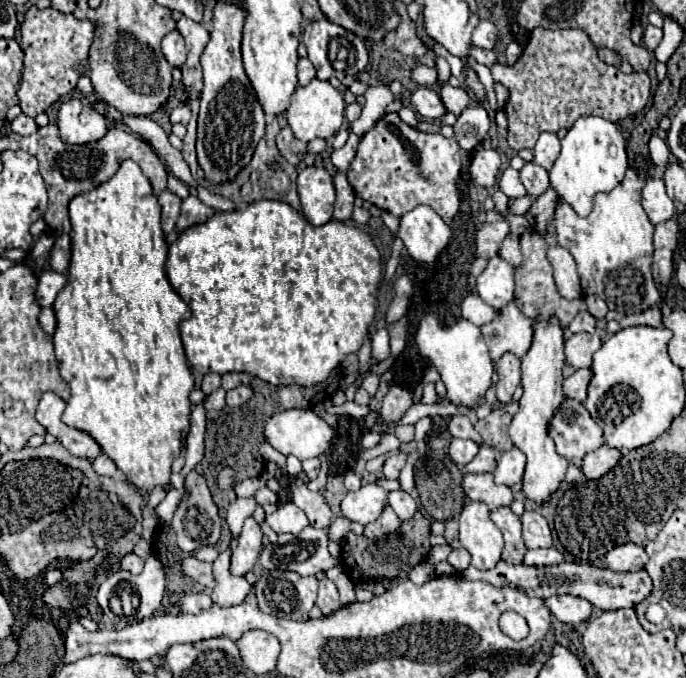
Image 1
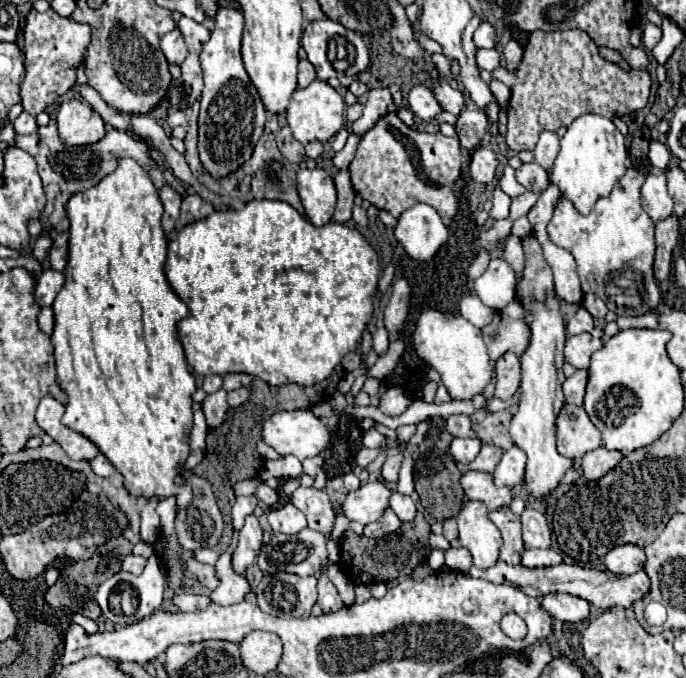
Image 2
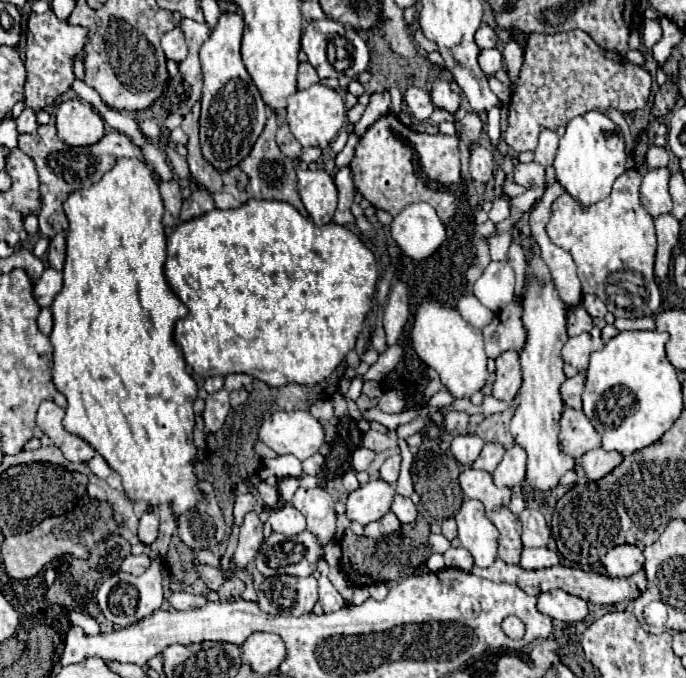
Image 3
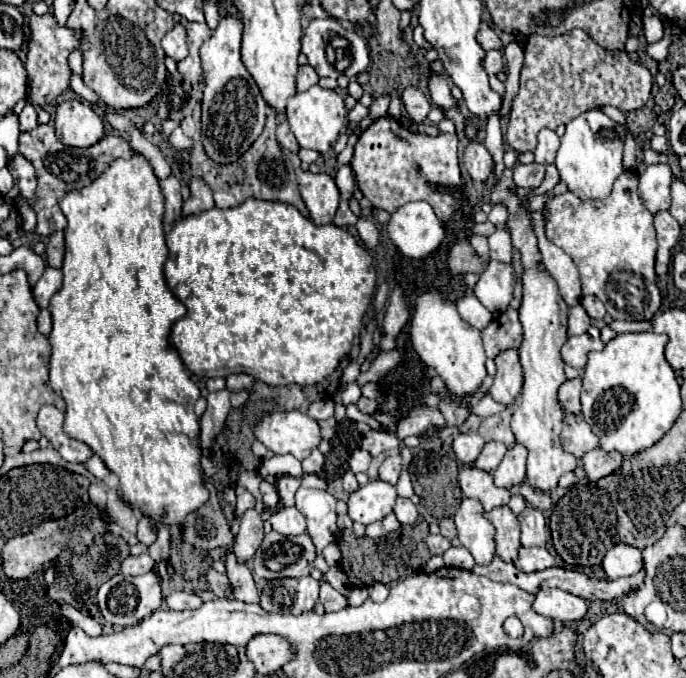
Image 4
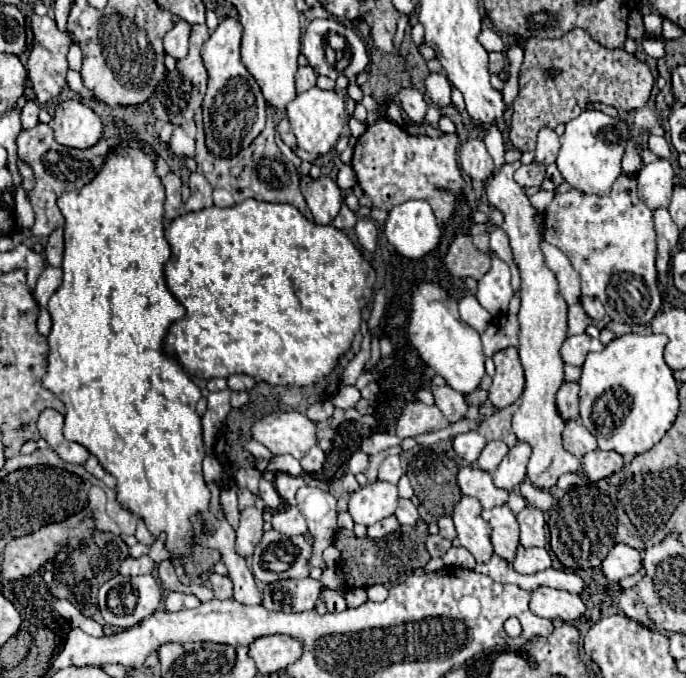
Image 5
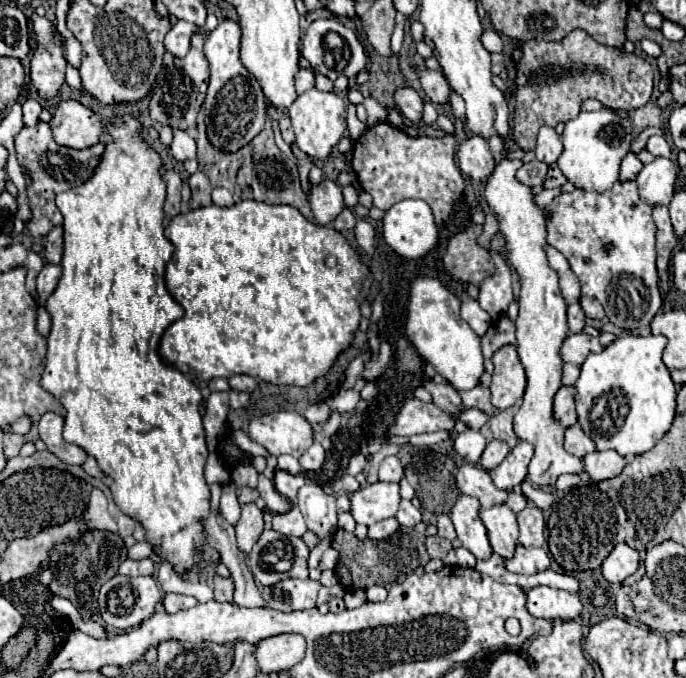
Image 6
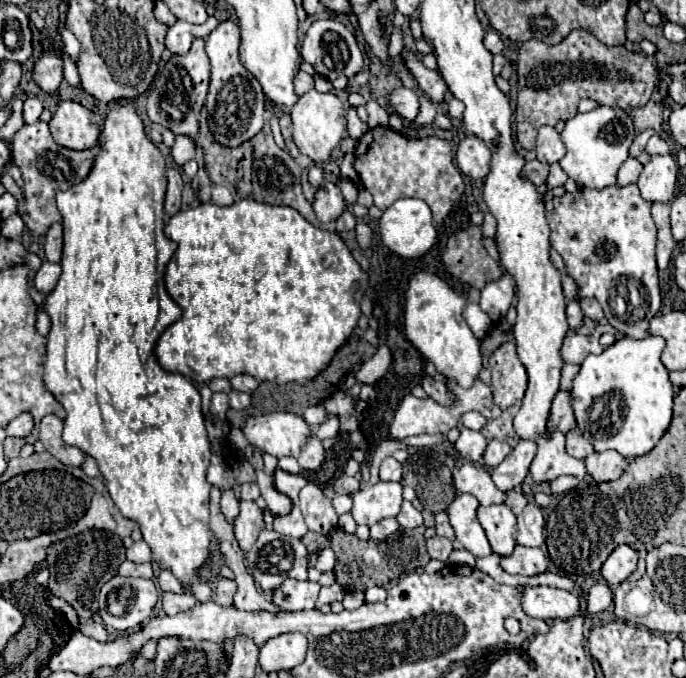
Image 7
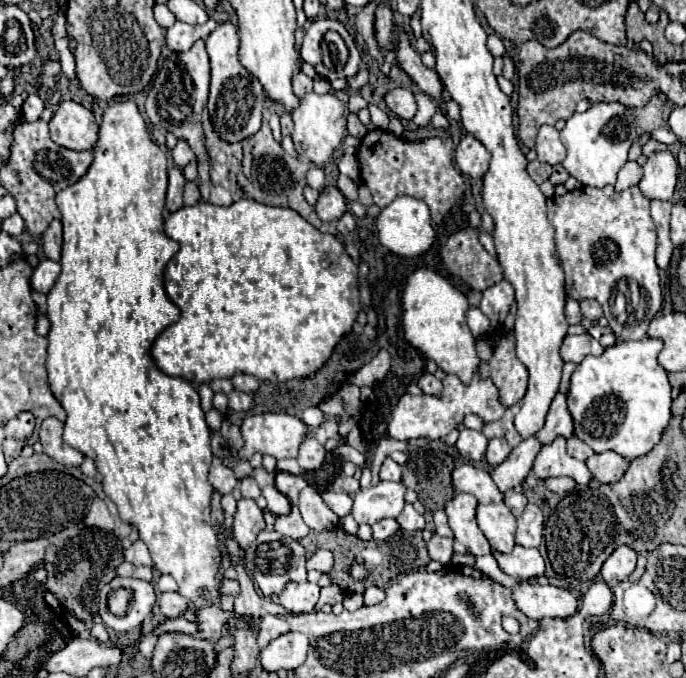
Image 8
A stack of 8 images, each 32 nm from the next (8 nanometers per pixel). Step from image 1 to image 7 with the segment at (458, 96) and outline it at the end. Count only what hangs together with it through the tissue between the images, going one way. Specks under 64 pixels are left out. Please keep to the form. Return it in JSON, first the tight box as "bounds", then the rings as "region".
{"bounds":[404,52,448,102],"region":[[[404,52],[404,60],[406,66],[410,68],[410,72],[416,76],[420,90],[424,90],[424,94],[432,100],[432,102],[444,102],[448,86],[444,84],[444,78],[440,76],[438,70],[428,70],[414,54]]]}

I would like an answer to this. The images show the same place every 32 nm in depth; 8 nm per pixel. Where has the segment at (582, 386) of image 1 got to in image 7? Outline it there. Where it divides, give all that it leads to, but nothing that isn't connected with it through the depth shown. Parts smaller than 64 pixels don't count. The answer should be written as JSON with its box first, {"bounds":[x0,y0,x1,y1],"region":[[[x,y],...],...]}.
{"bounds":[550,390,576,434],"region":[[[558,390],[552,402],[552,414],[550,414],[550,430],[562,430],[564,434],[576,426],[576,418],[572,412],[570,402],[570,390]]]}

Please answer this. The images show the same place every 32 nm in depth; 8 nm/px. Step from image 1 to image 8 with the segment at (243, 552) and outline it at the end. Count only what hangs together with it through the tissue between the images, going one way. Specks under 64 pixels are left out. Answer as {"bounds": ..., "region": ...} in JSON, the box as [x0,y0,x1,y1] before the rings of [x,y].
{"bounds":[234,500,264,550],"region":[[[238,500],[238,512],[234,516],[234,538],[238,540],[240,548],[246,550],[248,544],[252,544],[252,540],[256,540],[258,532],[264,530],[264,518],[262,518],[262,510],[256,506],[254,500]]]}

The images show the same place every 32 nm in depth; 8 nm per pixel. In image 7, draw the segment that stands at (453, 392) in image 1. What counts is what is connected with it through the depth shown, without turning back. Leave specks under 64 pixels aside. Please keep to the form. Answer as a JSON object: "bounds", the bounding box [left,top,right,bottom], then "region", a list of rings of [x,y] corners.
{"bounds":[404,272,482,388],"region":[[[418,272],[412,276],[406,290],[404,332],[416,350],[430,360],[440,374],[456,380],[456,384],[462,388],[470,388],[482,370],[482,354],[480,340],[462,318],[464,304],[466,300],[458,296],[444,280],[428,272]]]}

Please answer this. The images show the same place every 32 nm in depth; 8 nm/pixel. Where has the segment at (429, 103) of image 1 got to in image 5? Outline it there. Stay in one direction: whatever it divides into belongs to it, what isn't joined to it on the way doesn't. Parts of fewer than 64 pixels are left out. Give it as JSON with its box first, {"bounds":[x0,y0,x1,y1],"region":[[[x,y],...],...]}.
{"bounds":[396,88,428,122],"region":[[[402,88],[398,94],[396,94],[396,100],[400,102],[400,106],[404,108],[406,116],[412,120],[412,122],[422,122],[424,116],[426,116],[426,110],[428,110],[428,102],[426,98],[416,90],[416,88]]]}

